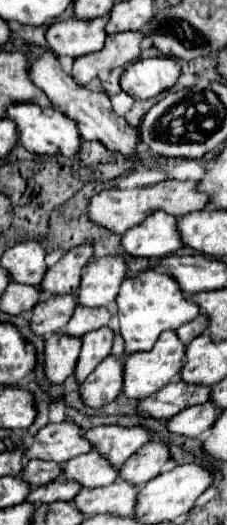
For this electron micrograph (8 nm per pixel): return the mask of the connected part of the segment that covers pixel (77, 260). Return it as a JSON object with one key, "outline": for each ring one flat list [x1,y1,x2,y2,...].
{"outline":[[90,243,70,249,54,267,50,267,44,273,44,279,40,281,40,291,50,295,66,295,74,293,80,285,82,271,92,257]]}

